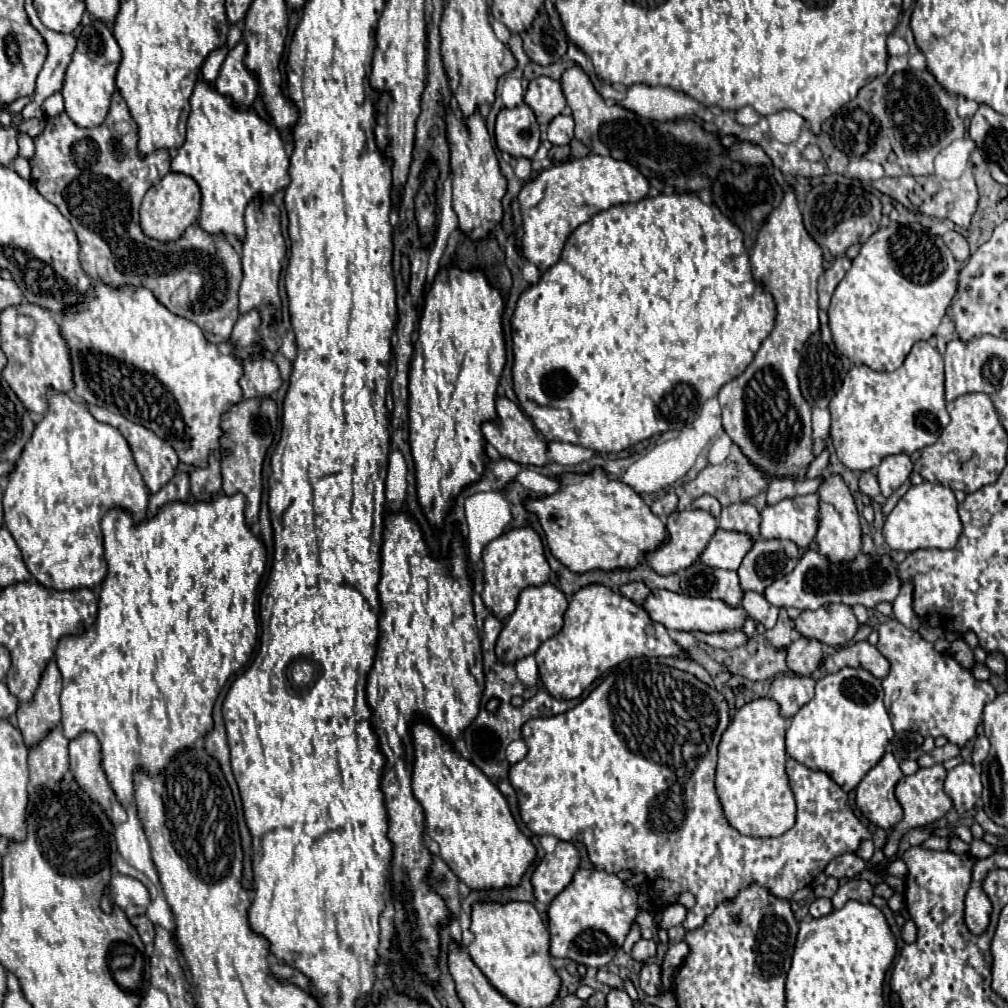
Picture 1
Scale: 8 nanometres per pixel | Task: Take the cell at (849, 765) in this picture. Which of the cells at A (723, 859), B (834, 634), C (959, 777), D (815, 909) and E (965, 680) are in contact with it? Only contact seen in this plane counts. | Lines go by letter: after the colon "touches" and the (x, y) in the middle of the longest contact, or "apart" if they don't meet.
A: touches (818, 770)
B: apart
C: apart
D: apart
E: touches (883, 698)

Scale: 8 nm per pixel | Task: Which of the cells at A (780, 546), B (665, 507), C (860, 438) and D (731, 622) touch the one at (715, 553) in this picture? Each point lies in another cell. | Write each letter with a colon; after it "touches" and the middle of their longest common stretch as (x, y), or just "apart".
A: touches (744, 556)
B: apart
C: apart
D: apart

